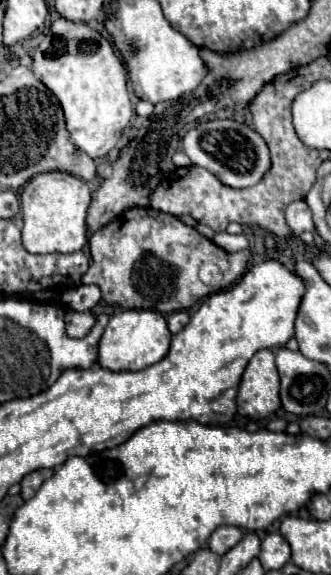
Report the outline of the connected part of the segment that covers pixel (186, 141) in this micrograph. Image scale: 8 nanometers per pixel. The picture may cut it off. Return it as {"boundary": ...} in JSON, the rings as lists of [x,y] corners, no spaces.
{"boundary":[[[210,120],[188,130],[182,138],[182,148],[194,166],[206,168],[230,188],[248,188],[262,180],[270,168],[270,150],[264,138],[250,126],[236,120]]]}

